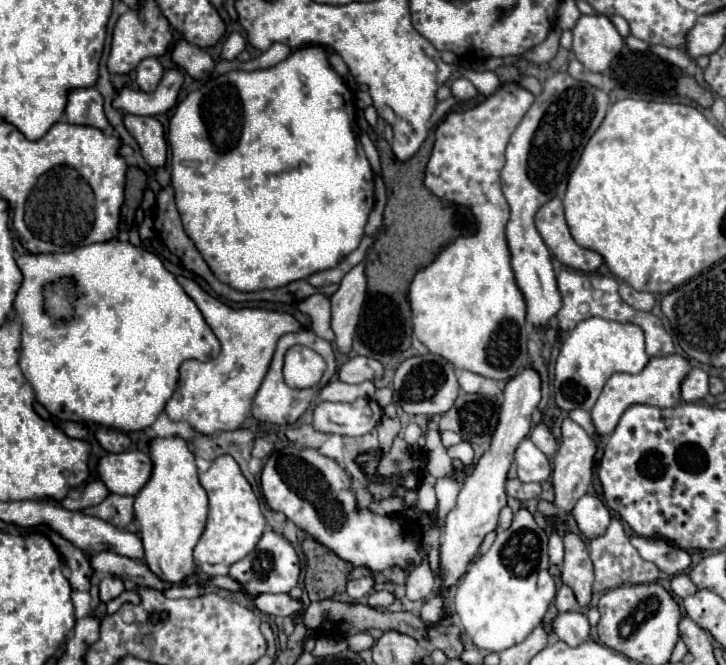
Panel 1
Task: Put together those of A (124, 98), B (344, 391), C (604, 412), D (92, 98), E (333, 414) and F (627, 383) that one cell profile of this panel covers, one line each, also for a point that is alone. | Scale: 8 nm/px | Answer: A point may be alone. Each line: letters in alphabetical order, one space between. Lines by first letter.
A
B
C F
D
E

